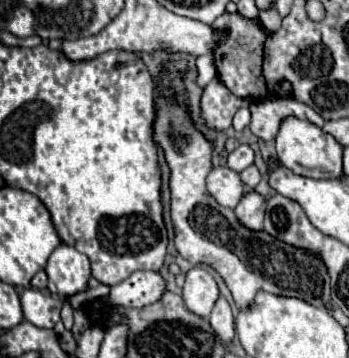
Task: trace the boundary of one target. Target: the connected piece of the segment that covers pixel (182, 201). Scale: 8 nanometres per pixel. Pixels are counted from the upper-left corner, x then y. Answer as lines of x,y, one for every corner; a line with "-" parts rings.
169,100
159,102
155,144
165,150
171,168
171,218
175,224
175,246
179,254
193,266
207,264
217,270
231,290
239,310
249,308
261,290
275,296
293,296
317,308
333,308
333,300
327,292
329,272
325,272
325,264
321,264
317,256
309,256
309,252
301,252
301,248
291,244
281,244
281,240
273,240
265,230
249,232
231,208
217,204
217,200
209,196
205,178
211,170
213,146
195,130
187,112

